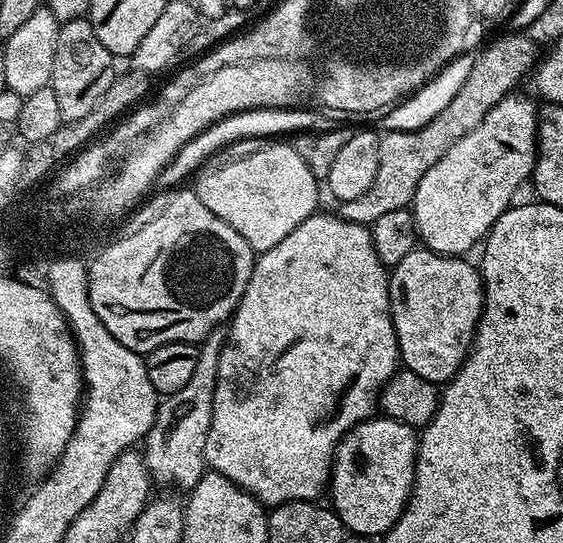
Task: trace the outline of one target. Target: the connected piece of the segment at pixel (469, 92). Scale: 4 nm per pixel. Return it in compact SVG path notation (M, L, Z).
M524 32L507 33L494 39L488 47L485 45L475 55L474 66L465 84L458 89L458 94L450 104L428 124L414 131L398 130L380 134L378 176L374 176L374 184L366 188L357 202L339 203L339 217L346 222L368 226L385 212L407 210L411 207L414 192L418 192L422 176L426 176L426 172L430 172L430 168L434 168L434 164L438 164L438 160L446 156L446 151L453 144L458 144L458 140L462 140L466 132L470 132L470 128L478 128L478 124L482 124L482 116L486 116L486 112L490 112L490 108L494 108L498 100L513 93L519 87L516 85L523 78L525 81L526 75L535 67L538 61L535 40L527 38L527 33Z

